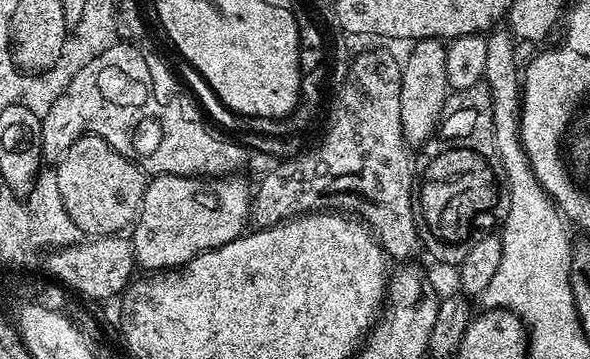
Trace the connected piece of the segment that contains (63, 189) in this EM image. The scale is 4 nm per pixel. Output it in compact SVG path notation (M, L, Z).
M83 135L79 141L75 141L75 145L71 145L71 149L67 149L67 153L56 164L55 174L59 197L63 197L69 220L86 236L116 235L124 232L138 218L145 196L147 176L131 160L111 149L111 145L107 145L107 141L103 141L98 135Z

